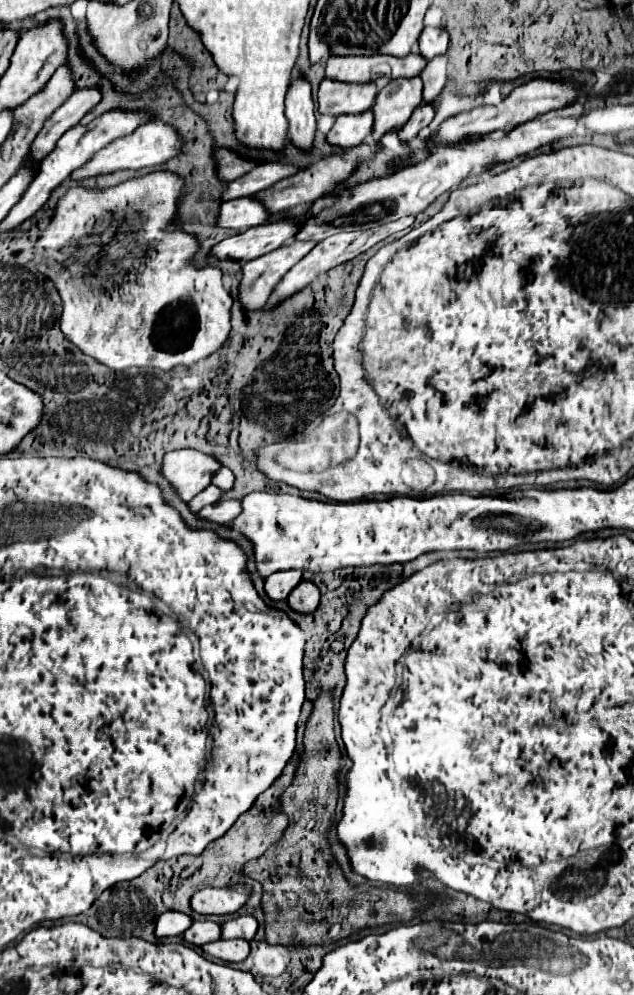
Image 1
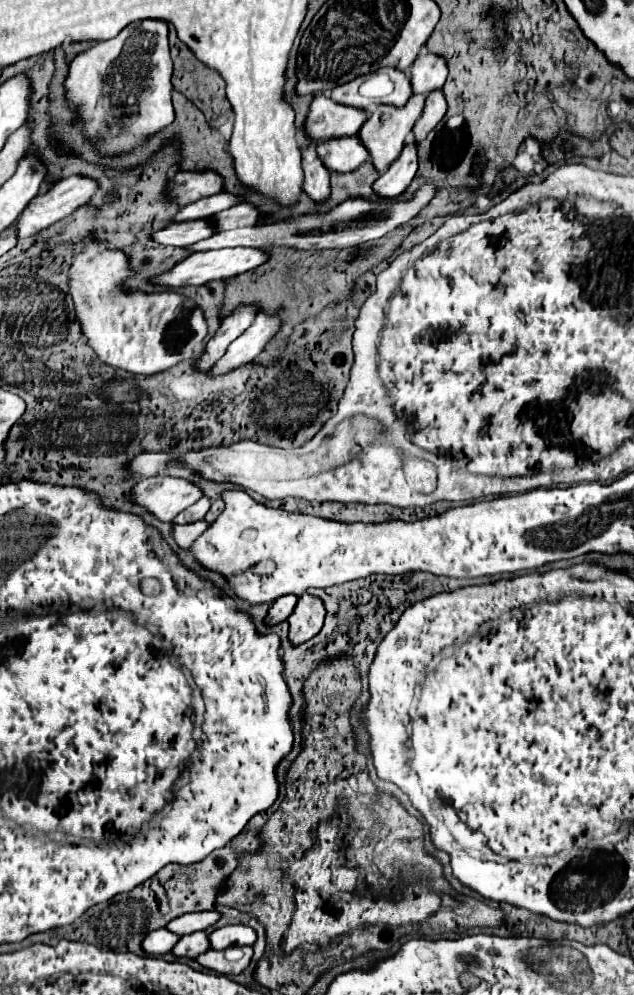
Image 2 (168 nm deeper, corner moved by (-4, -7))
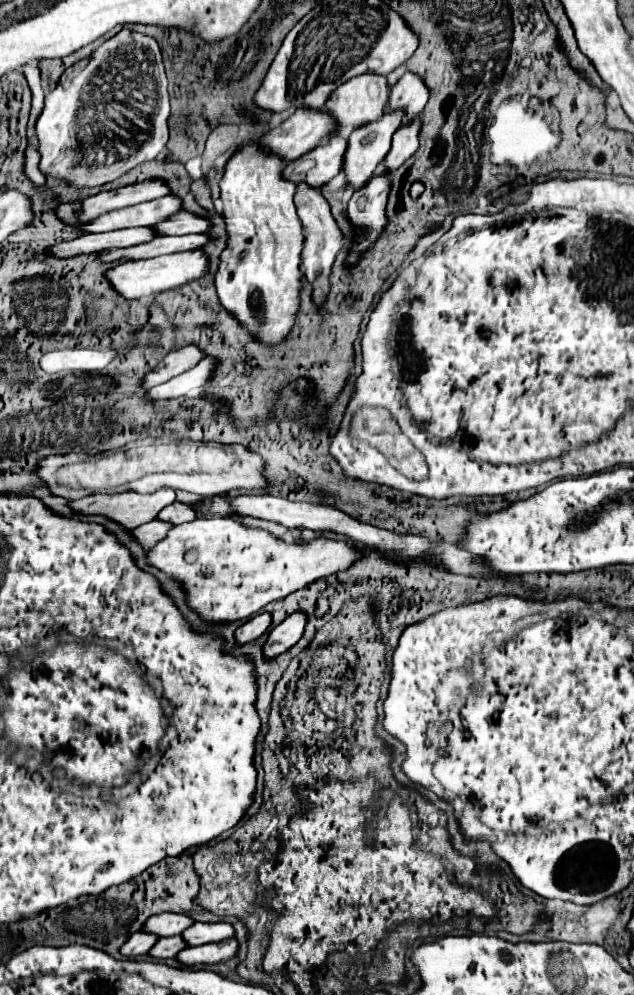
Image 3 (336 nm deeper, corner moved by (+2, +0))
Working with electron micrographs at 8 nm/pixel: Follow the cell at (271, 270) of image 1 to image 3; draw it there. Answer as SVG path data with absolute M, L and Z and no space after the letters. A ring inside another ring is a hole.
M195 343L185 345L181 349L175 349L149 373L149 377L143 379L143 385L147 389L151 389L155 385L161 385L161 383L169 381L171 377L177 377L183 371L195 367L203 357L205 357L205 351L201 347L197 347Z

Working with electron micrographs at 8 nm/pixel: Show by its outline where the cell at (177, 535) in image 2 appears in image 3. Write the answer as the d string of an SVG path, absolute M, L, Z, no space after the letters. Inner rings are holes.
M155 519L155 521L151 521L151 523L145 523L145 525L137 527L133 533L135 533L135 537L141 541L141 545L143 545L145 549L151 549L151 547L155 547L155 545L169 533L171 527L173 527L173 525Z

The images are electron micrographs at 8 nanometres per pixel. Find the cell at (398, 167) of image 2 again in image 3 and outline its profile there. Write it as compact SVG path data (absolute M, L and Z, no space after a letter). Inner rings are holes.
M377 173L369 183L353 193L347 207L347 217L353 225L359 227L357 243L349 255L349 265L357 261L357 255L379 237L385 227L385 205L391 189L389 173Z

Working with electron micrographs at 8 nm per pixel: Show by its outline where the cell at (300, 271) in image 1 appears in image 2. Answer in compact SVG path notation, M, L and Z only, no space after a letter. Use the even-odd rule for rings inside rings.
M257 316L255 322L227 348L225 356L209 370L209 374L219 376L219 374L235 370L241 364L251 362L263 350L263 346L271 340L277 326L279 326L277 316L269 316L269 318Z

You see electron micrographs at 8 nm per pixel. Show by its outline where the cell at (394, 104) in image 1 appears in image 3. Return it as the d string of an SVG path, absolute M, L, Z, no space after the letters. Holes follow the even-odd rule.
M401 109L383 113L381 119L353 129L345 153L345 171L349 185L365 185L391 149L391 137L401 127L405 113Z

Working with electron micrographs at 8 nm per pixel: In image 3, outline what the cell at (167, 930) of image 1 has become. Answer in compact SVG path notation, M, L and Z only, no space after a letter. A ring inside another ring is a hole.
M137 931L129 937L129 941L121 947L121 953L125 957L137 957L137 955L145 955L151 951L151 947L157 943L157 935L149 933L149 931Z

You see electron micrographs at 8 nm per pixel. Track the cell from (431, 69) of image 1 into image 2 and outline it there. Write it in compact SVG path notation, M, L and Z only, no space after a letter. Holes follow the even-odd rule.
M441 90L431 92L425 100L425 108L423 108L421 118L413 126L413 142L419 144L421 140L425 140L425 136L437 126L437 122L445 116L445 112L447 112L447 102L445 102L443 92Z

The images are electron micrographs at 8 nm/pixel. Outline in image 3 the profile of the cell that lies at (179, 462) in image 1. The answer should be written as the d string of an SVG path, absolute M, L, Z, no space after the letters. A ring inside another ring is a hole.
M163 487L155 493L137 493L137 491L123 491L123 493L93 493L83 499L71 501L69 505L77 513L85 515L105 515L127 529L135 529L143 523L153 521L163 507L175 501L175 491Z

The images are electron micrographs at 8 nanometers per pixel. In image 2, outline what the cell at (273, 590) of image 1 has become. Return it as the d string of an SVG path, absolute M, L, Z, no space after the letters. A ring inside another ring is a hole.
M281 596L281 600L275 600L273 606L269 608L269 614L265 618L265 624L275 626L275 624L287 620L291 616L295 604L297 604L297 596Z

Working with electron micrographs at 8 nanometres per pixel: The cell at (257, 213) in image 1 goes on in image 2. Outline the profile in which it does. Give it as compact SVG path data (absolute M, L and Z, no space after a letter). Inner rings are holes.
M191 220L191 222L177 222L161 228L151 236L161 246L187 246L195 244L203 238L209 238L215 232L213 222L209 220Z

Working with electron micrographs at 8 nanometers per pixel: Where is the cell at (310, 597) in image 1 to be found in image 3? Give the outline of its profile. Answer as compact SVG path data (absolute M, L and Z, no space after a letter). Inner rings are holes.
M293 611L291 615L287 615L287 619L283 623L279 623L277 627L271 629L269 639L263 647L265 657L271 659L271 657L287 651L289 647L293 647L303 637L305 627L307 627L307 613Z

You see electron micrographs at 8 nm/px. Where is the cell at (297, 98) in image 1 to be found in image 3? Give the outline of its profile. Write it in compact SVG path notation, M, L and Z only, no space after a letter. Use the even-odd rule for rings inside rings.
M297 183L297 193L295 193L295 203L297 203L297 213L299 213L299 219L303 221L303 233L305 233L305 245L303 245L303 251L301 251L301 267L309 279L309 283L313 285L313 297L315 297L315 303L321 305L325 301L325 295L329 291L329 269L335 261L335 255L339 253L341 249L341 231L335 223L335 219L331 217L331 211L329 211L329 203L327 199L323 197L321 189L319 187L311 187L307 183Z

